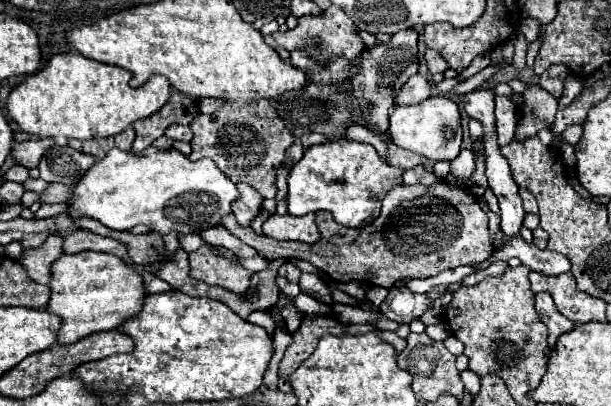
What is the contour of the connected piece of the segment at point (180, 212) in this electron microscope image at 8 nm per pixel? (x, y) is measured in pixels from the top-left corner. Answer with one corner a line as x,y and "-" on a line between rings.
155,146
145,148
143,152
123,152
123,150
109,150
109,154
95,162
91,170
81,178
81,182
75,186
73,196
67,200
71,204
71,218
79,216
91,216
113,230
131,230
137,224
145,224
157,234
199,234
207,228
219,226
221,220
231,214
231,204
239,198
237,186
215,166
211,158
201,158
197,162
191,162
185,154
181,154
175,148
161,150

